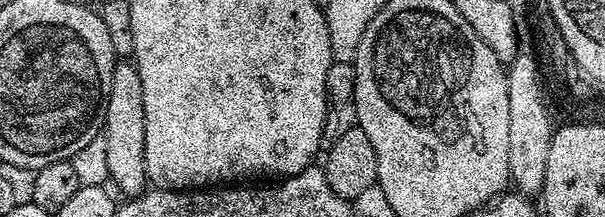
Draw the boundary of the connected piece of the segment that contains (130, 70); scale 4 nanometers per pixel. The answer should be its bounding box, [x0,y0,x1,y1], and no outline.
[102,61,149,196]

